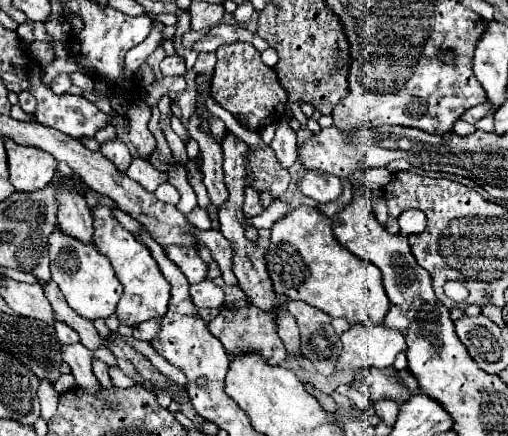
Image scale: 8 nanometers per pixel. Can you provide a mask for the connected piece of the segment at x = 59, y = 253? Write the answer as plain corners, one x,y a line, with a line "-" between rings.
54,229
50,235
50,263
52,279
58,283
64,293
66,303
84,319
108,319
116,313
116,305
122,297
122,285
114,277
114,269
106,257
102,257
94,245
82,245
78,239
64,235
60,229

